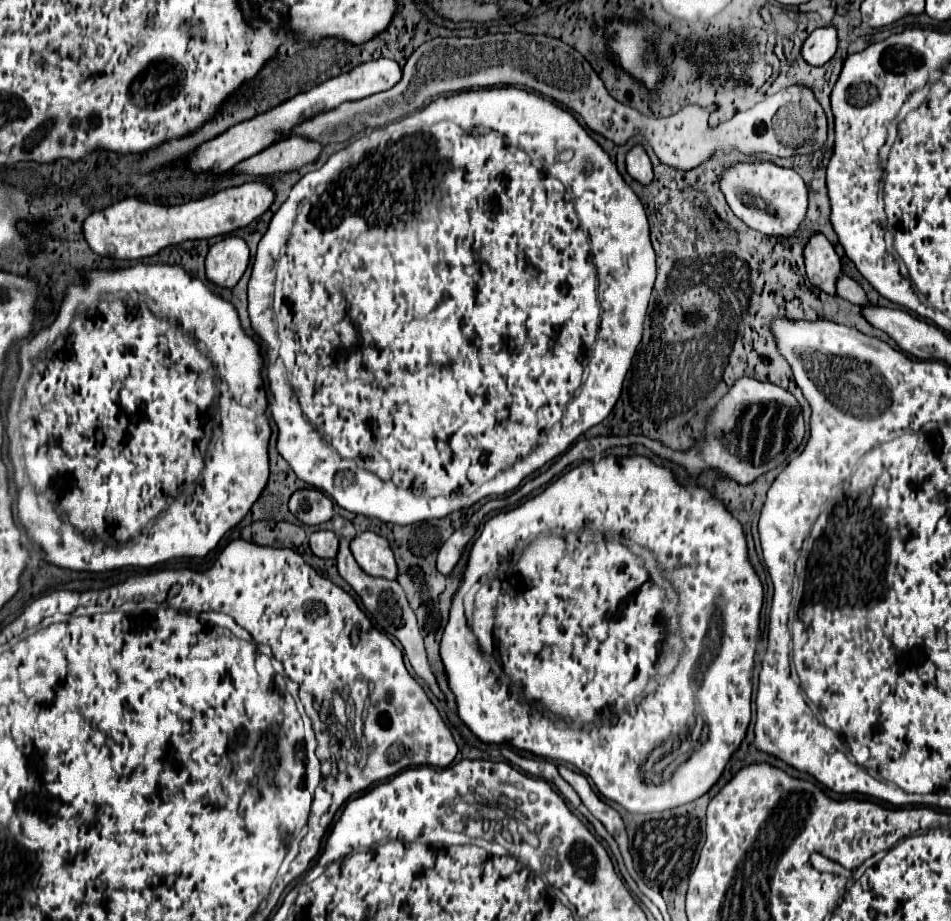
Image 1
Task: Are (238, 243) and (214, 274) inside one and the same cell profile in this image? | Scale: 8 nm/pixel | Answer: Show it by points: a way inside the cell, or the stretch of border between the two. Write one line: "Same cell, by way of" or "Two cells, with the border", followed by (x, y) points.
Same cell, by way of (227, 266)

